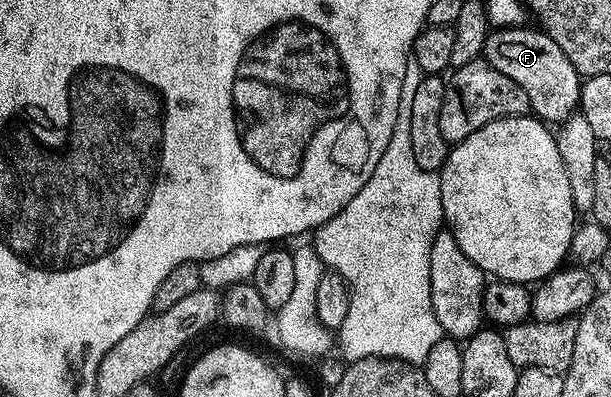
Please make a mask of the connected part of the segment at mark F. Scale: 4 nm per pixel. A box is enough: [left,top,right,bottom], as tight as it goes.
[483,27,580,123]

